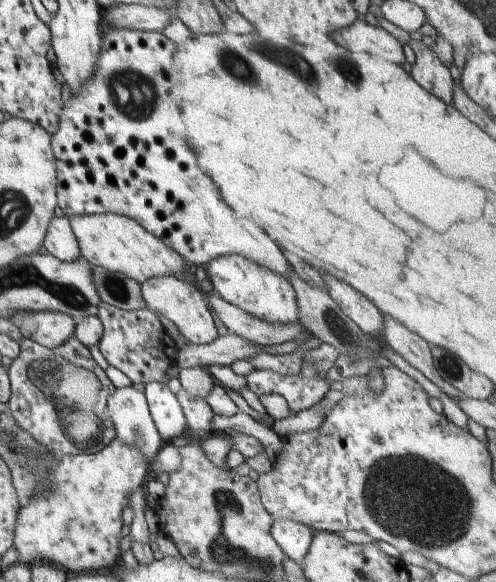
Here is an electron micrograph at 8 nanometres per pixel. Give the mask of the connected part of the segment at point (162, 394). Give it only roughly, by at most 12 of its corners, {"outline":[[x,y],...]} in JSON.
{"outline":[[166,382],[144,393],[165,442],[188,434],[179,400]]}

